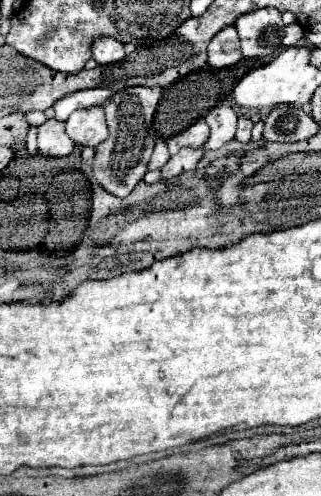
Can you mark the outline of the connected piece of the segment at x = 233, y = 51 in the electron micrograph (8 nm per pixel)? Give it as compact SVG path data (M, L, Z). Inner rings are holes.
M226 26L208 44L208 64L214 68L226 68L234 66L240 58L242 52L240 52L238 32L234 26Z

